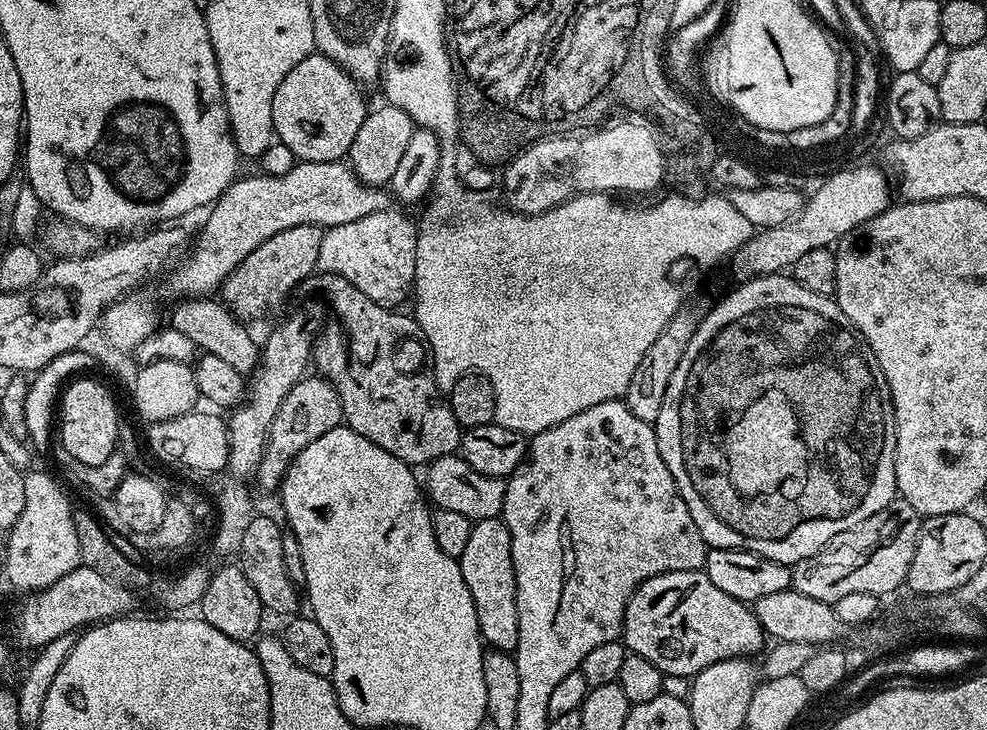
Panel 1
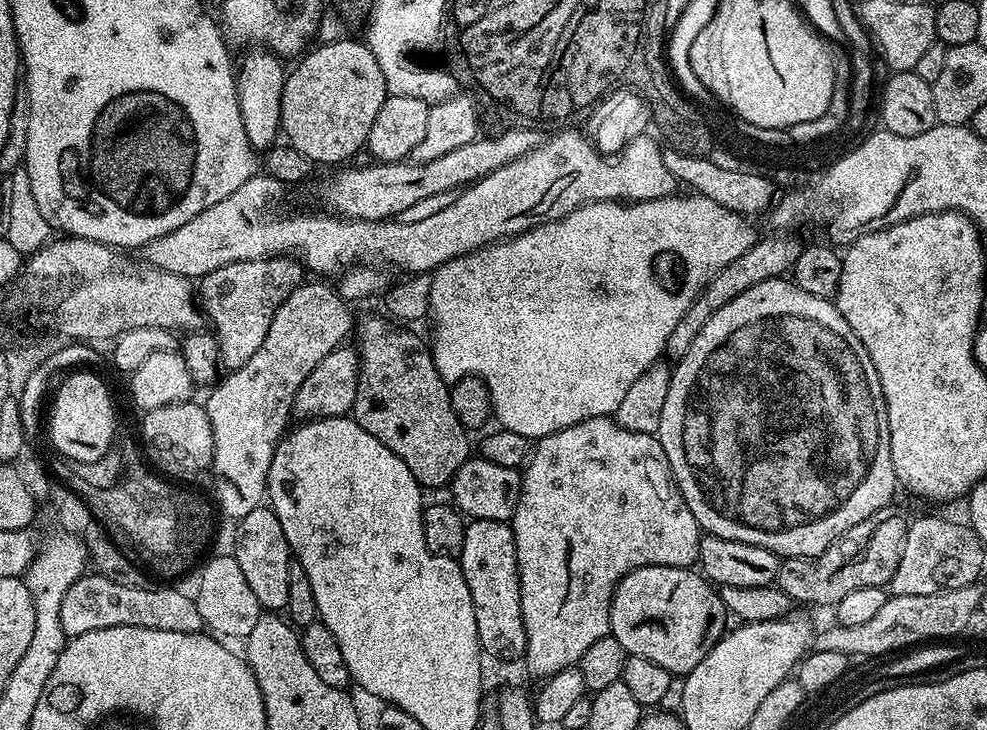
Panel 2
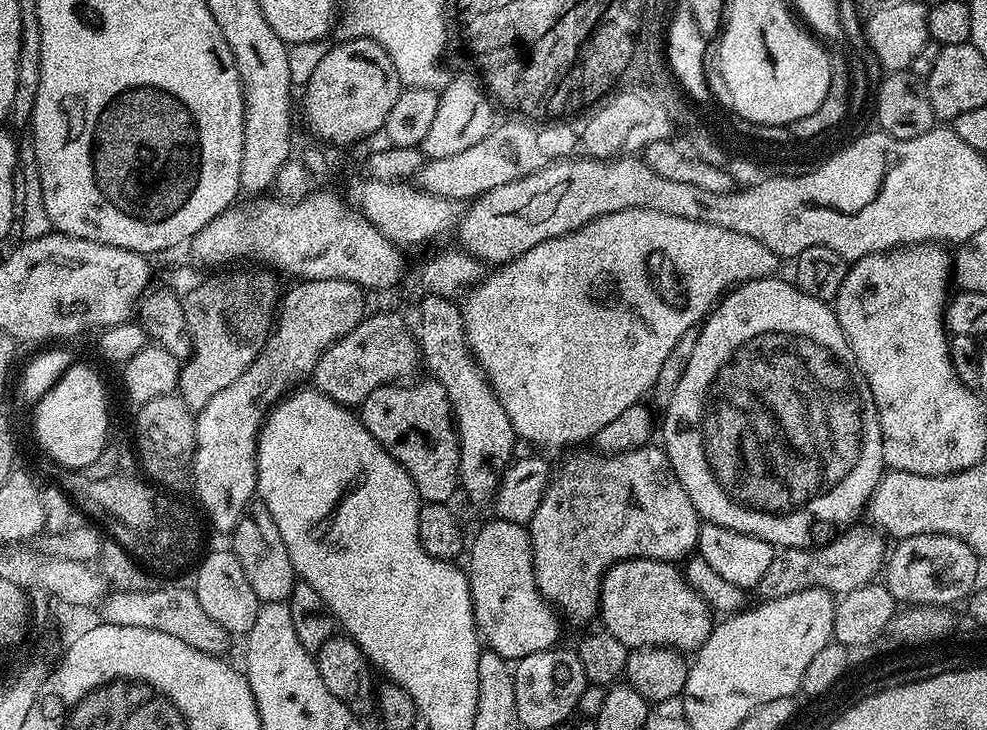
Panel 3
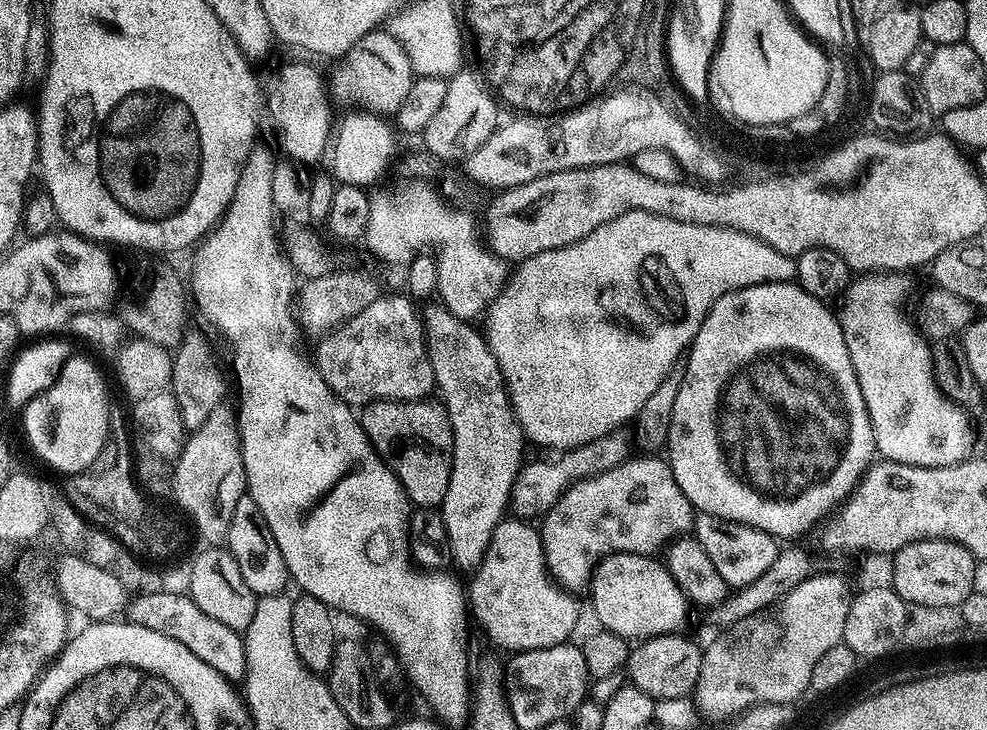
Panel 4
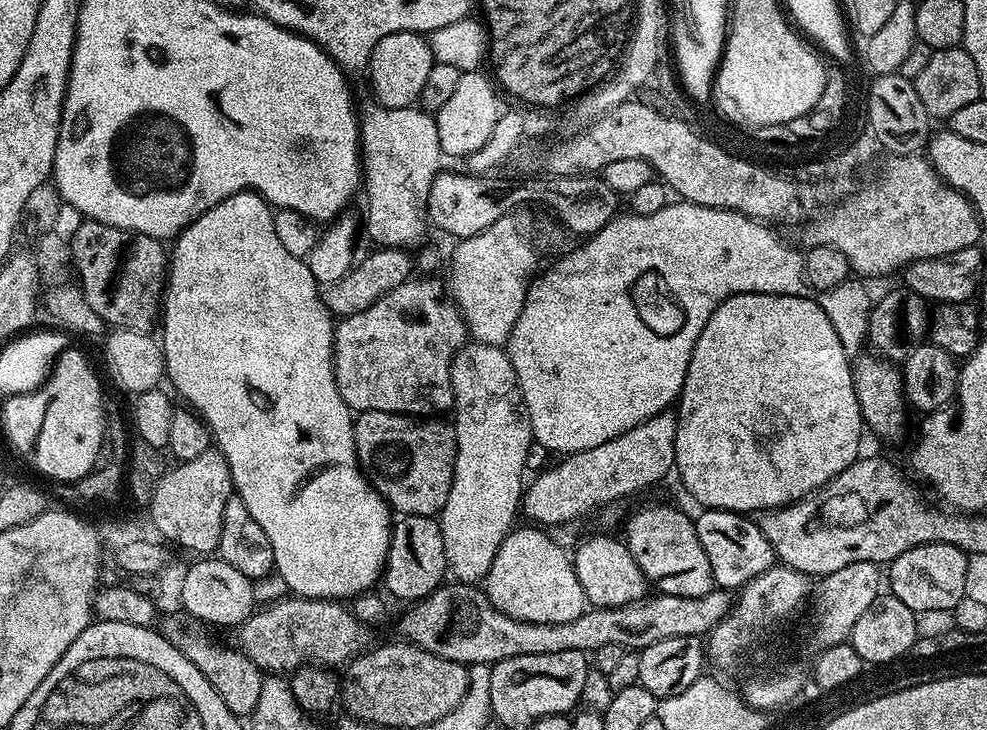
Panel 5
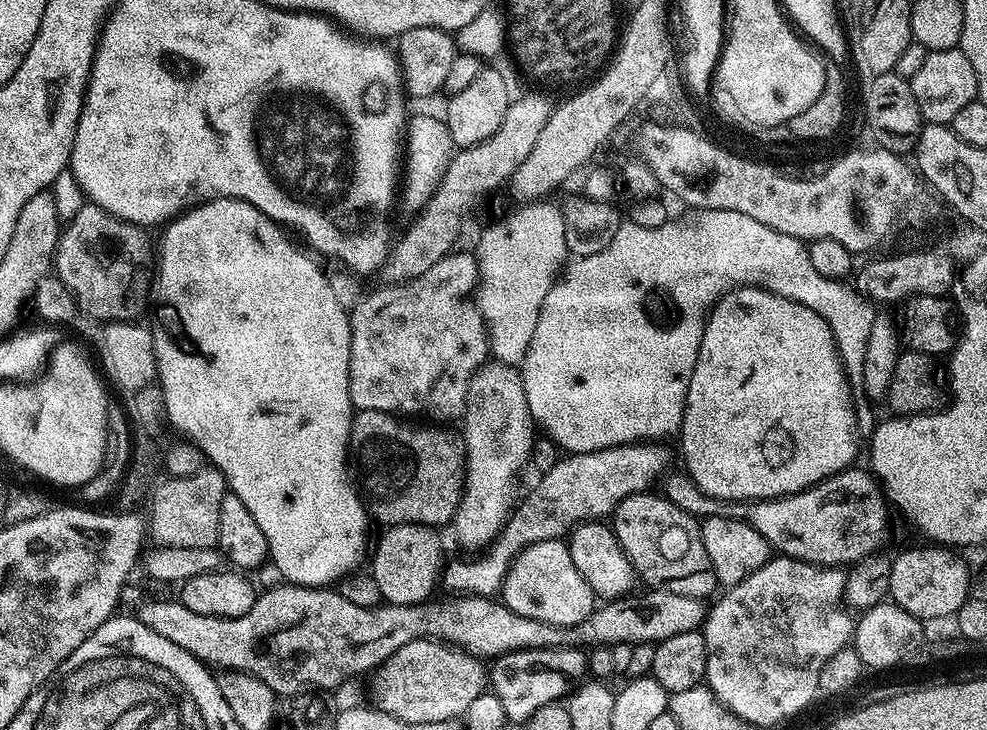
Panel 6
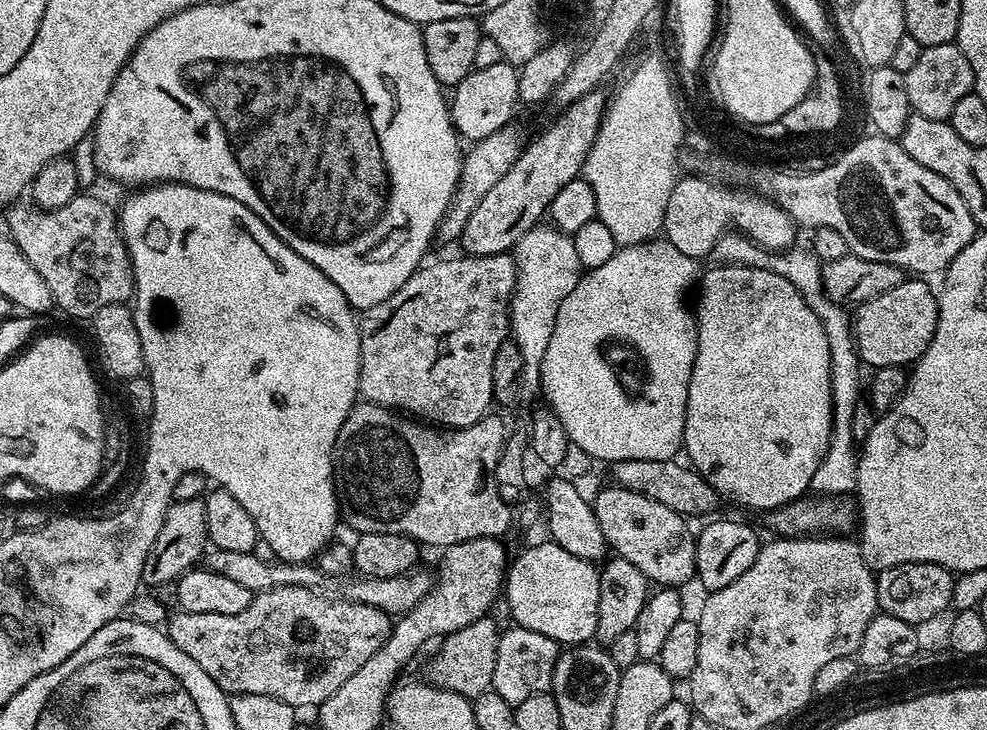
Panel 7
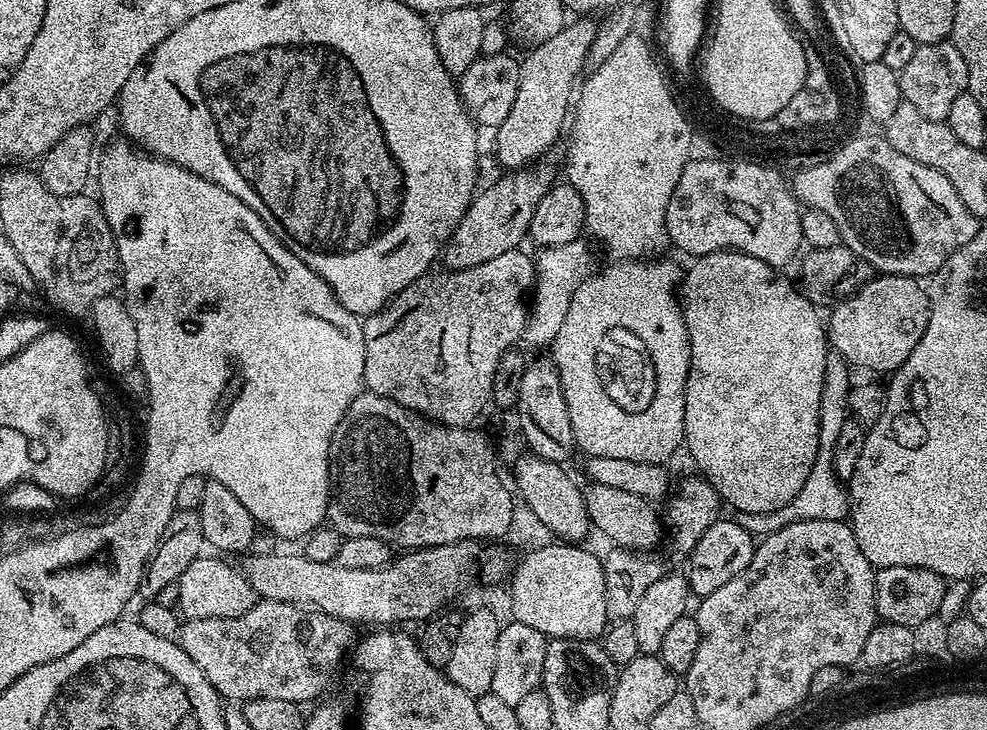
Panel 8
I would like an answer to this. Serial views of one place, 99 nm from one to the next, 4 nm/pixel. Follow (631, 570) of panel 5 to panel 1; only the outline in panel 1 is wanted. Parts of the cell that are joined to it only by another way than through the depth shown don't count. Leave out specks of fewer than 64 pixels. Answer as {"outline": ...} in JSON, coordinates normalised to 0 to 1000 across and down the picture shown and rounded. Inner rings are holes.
{"outline":[[[711,781],[676,784],[650,797],[632,842],[633,889],[663,907],[674,926],[700,929],[723,907],[759,900],[775,886],[774,877],[776,867],[765,837],[755,823],[727,808]]]}

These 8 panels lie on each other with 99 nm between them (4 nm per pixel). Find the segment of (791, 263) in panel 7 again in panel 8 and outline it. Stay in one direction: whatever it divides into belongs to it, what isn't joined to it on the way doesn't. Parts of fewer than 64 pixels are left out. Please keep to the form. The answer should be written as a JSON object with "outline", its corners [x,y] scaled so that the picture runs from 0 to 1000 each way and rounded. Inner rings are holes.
{"outline":[[[840,481],[837,490],[837,507],[833,518],[833,551],[829,551],[829,622],[825,638],[821,644],[821,655],[817,655],[817,666],[809,671],[809,677],[796,693],[776,704],[749,703],[748,716],[763,736],[773,737],[781,729],[787,729],[802,718],[806,712],[853,712],[858,714],[861,707],[861,674],[856,659],[851,656],[845,638],[845,611],[848,608],[849,593],[853,584],[861,574],[859,562],[859,536],[865,525],[861,511],[861,500],[853,490],[853,485]]]}

